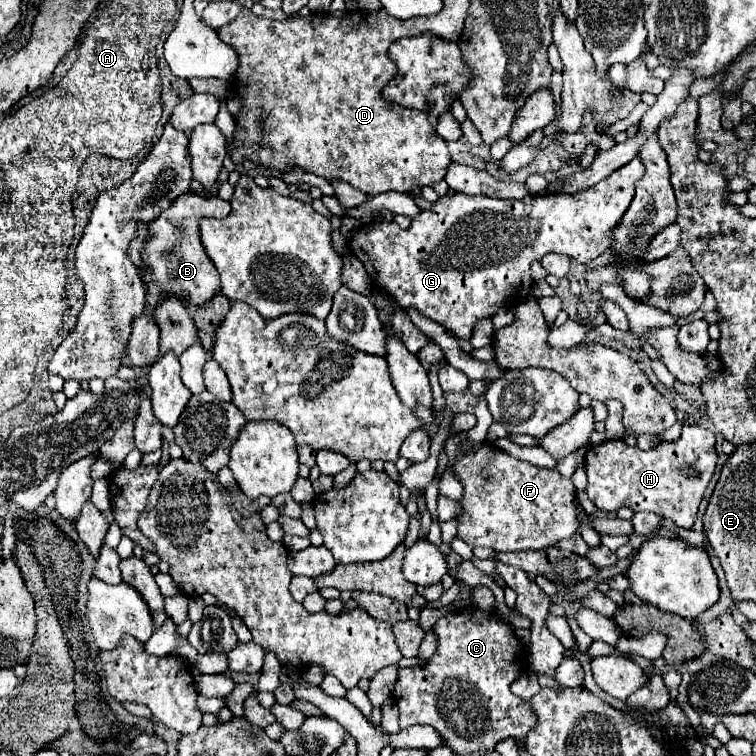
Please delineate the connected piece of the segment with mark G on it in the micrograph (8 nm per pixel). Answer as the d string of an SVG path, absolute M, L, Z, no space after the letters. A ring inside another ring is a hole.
M636 156L606 180L576 194L538 194L522 200L498 200L466 194L440 196L430 208L420 210L420 214L412 218L408 230L402 230L396 222L386 220L364 224L356 236L352 236L350 250L358 260L362 260L374 286L394 294L402 308L414 306L424 316L446 326L454 336L468 340L478 320L494 316L502 306L512 308L530 294L530 266L544 254L566 254L582 264L588 264L590 260L598 258L598 254L604 254L612 242L610 230L630 206L634 184L644 176L644 172L644 162L640 162Z

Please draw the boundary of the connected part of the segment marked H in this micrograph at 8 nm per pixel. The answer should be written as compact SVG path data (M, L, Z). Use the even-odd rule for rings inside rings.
M684 424L682 426L682 434L678 440L674 442L660 442L656 448L642 452L636 446L628 446L622 438L616 440L606 440L600 446L590 446L584 466L588 472L588 488L586 494L588 498L594 502L594 506L602 512L616 512L620 508L630 508L630 510L646 510L646 512L654 512L660 514L668 520L672 520L676 526L680 528L692 528L694 520L696 520L696 512L698 506L702 502L704 490L716 470L716 462L718 462L718 454L714 448L716 440L714 434L706 428L702 428L700 424Z

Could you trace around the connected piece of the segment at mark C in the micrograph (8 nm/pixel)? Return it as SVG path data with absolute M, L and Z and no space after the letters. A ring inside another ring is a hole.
M464 608L440 618L434 624L434 630L438 634L438 650L426 662L426 666L398 670L394 700L400 710L400 728L430 724L442 734L444 744L450 746L456 754L494 750L496 742L504 738L526 738L526 734L536 726L536 716L530 710L530 702L516 698L510 692L510 684L522 672L522 646L512 628L506 626L504 620L496 614L482 612L478 608Z

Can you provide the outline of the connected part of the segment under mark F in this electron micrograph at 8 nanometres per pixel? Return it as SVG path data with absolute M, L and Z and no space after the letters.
M482 442L474 454L458 458L458 462L454 464L454 472L464 484L464 496L460 500L464 506L464 512L458 516L460 520L458 536L472 548L488 546L488 548L494 548L496 552L542 550L578 532L578 520L574 510L576 494L574 494L572 480L560 476L556 468L550 470L550 468L540 468L540 466L522 462L498 450L492 442Z

